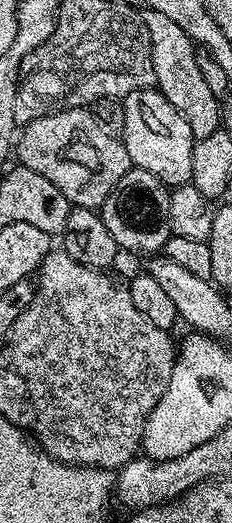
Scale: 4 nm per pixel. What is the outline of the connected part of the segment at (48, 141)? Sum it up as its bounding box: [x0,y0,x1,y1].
[16,108,132,211]

